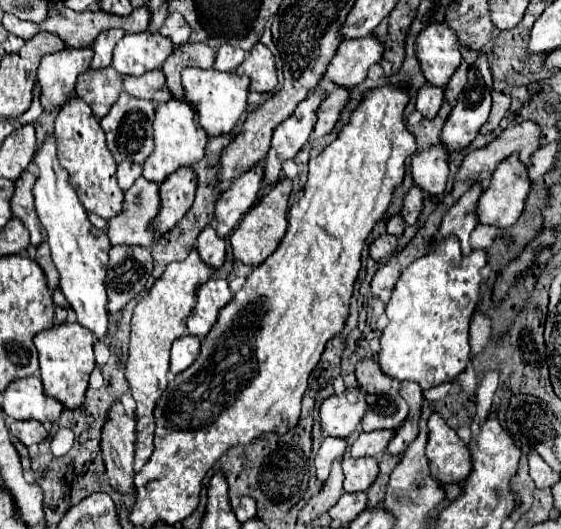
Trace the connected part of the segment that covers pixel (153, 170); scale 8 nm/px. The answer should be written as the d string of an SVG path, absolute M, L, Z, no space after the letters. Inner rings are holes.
M170 100L160 104L154 120L154 152L144 162L144 178L156 184L162 184L172 172L182 166L192 166L204 158L208 136L196 122L196 112L186 100Z

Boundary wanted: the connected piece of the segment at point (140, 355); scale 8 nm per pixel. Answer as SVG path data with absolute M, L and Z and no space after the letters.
M192 248L188 258L182 262L172 262L166 266L164 274L156 280L150 294L144 296L134 308L132 334L130 334L130 356L126 362L126 380L130 384L132 398L136 400L136 462L134 470L140 472L142 466L150 460L154 452L154 406L162 392L166 390L166 374L170 368L170 348L172 342L186 334L186 318L196 304L196 290L200 284L208 282L214 274L214 268L202 262L198 250Z

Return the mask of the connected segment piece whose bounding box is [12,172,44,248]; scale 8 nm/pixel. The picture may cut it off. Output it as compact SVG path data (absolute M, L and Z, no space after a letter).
M24 172L20 176L20 182L16 182L16 190L12 198L12 212L30 230L30 244L36 248L44 242L44 234L34 208L34 194L32 194L34 184L36 184L36 176L32 172Z

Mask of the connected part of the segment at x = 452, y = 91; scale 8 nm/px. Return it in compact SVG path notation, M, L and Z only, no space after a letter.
M462 62L460 68L456 70L456 74L450 78L448 86L444 88L448 102L454 102L454 100L458 98L458 94L464 90L464 86L466 86L466 82L468 82L468 66L470 66L468 62Z

